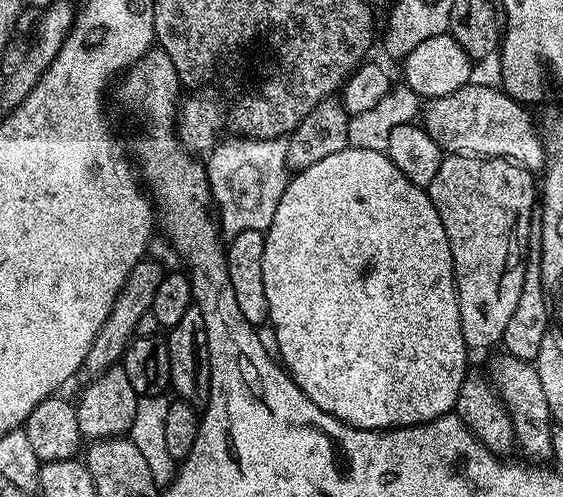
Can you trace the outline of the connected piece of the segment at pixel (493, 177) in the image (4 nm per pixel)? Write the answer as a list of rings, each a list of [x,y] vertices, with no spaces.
[[[447,155],[444,156],[441,167],[437,167],[437,175],[433,175],[433,183],[426,186],[426,191],[431,197],[431,202],[433,207],[437,207],[437,215],[441,215],[441,223],[445,227],[445,235],[449,239],[449,247],[451,248],[451,254],[455,260],[455,290],[459,296],[459,310],[461,311],[461,335],[465,339],[468,350],[475,351],[475,349],[491,349],[494,345],[498,346],[502,342],[503,336],[505,335],[505,326],[509,323],[509,318],[513,316],[513,311],[517,308],[517,299],[521,299],[521,287],[523,286],[523,274],[525,272],[525,260],[523,261],[523,256],[527,253],[527,240],[533,237],[533,229],[531,233],[531,212],[536,212],[537,209],[537,181],[533,178],[532,170],[525,169],[523,166],[516,163],[516,161],[508,161],[505,157],[473,157],[470,155]]]

